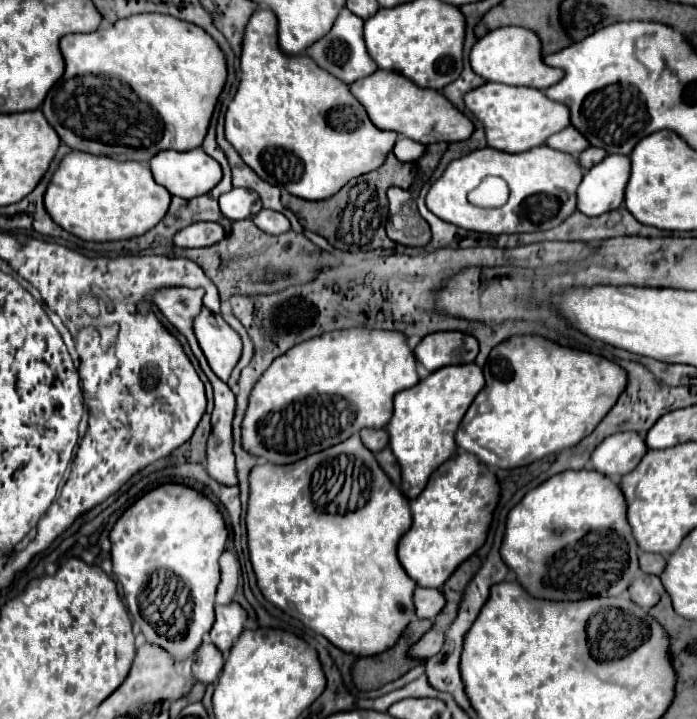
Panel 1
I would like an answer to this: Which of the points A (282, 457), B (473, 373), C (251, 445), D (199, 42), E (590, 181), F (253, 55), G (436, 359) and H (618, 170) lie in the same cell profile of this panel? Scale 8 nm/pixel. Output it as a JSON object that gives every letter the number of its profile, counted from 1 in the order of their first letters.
{"A":1,"B":2,"C":1,"D":3,"E":4,"F":5,"G":6,"H":4}

